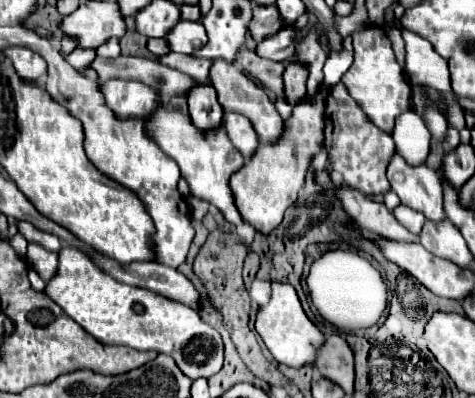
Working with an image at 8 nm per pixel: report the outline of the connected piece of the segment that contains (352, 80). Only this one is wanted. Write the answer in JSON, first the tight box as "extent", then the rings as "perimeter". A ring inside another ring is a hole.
{"extent":[341,28,411,132],"perimeter":[[[363,28],[351,34],[355,60],[353,66],[343,74],[341,82],[347,86],[351,98],[363,108],[369,120],[385,132],[391,132],[393,118],[401,112],[407,112],[411,88],[403,78],[403,70],[399,68],[395,54],[391,50],[391,42],[383,28]]]}

